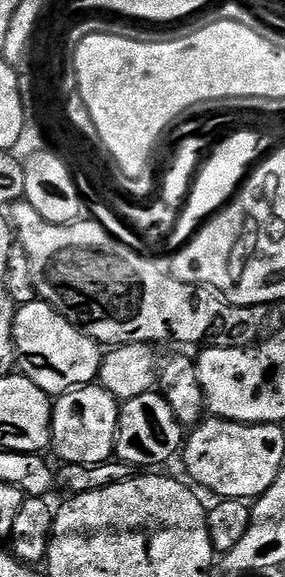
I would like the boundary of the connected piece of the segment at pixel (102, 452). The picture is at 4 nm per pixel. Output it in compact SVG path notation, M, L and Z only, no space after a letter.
M96 382L55 397L52 406L51 451L56 451L64 464L108 463L116 451L120 405L121 401Z

